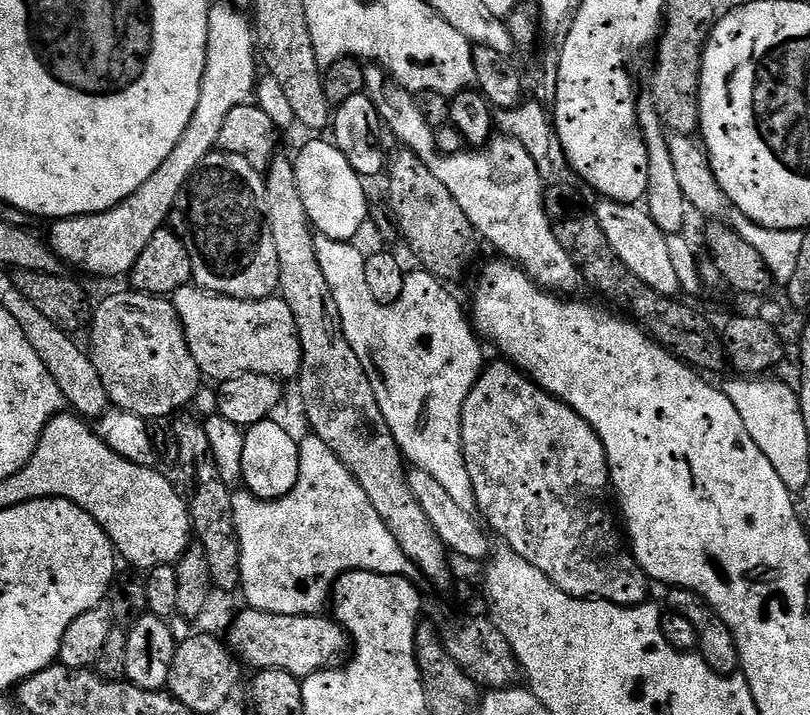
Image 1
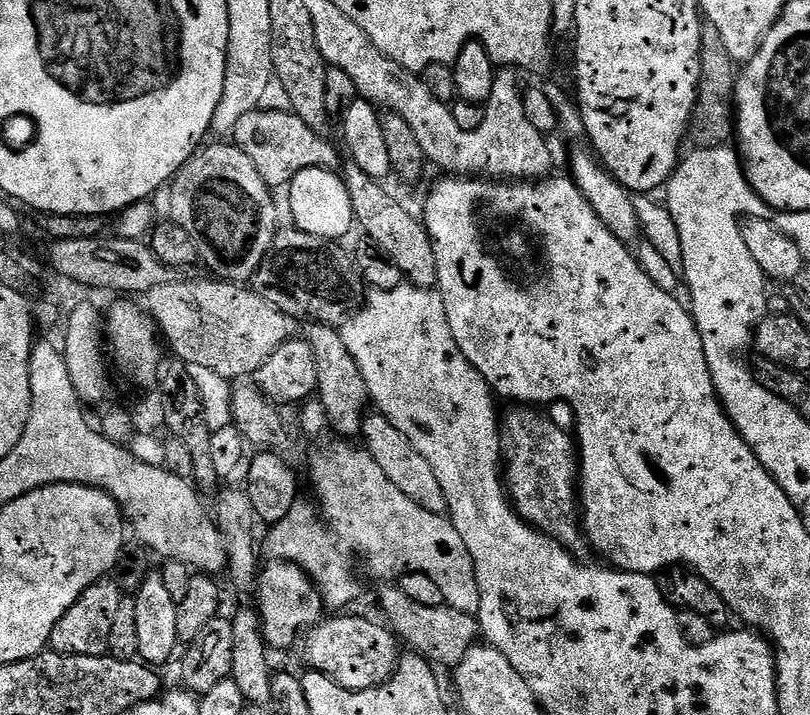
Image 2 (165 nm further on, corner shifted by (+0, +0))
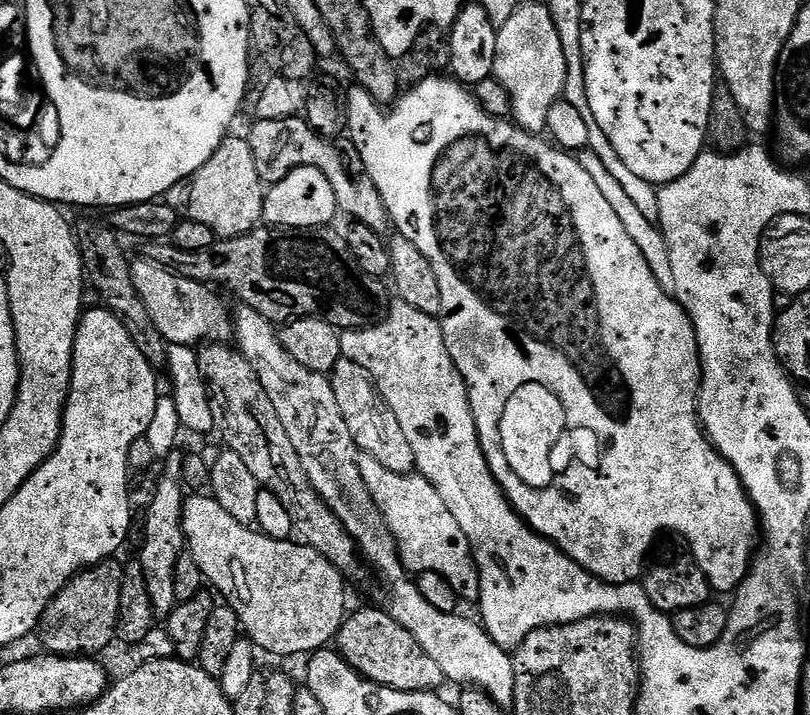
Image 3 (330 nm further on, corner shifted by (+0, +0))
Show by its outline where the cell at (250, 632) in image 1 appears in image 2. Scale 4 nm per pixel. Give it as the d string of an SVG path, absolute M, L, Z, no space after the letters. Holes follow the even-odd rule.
M348 614L329 615L303 633L302 648L304 644L304 660L308 663L307 667L313 672L320 672L330 677L334 683L341 684L351 692L365 692L376 688L379 684L388 683L389 678L396 672L396 665L400 663L402 655L402 644L396 633L383 623L375 624L364 616L344 615Z

